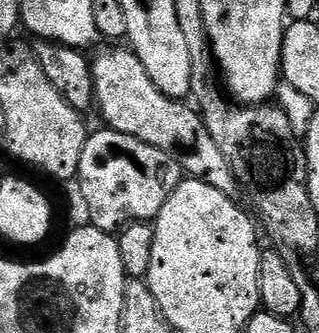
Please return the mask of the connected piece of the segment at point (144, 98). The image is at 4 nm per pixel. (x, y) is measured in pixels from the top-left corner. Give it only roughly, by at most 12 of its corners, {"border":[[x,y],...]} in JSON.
{"border":[[122,46],[91,59],[109,130],[161,148],[235,195],[199,111],[154,87]]}

